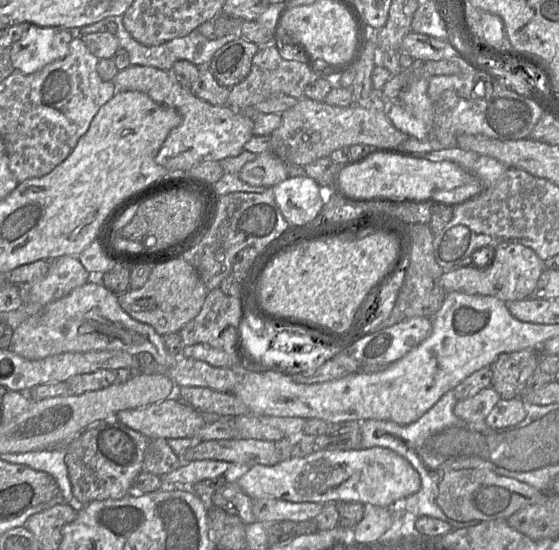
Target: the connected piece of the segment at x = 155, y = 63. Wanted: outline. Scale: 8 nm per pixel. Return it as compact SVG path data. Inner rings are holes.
M111 16L91 25L70 29L72 38L82 38L87 34L96 32L108 32L116 36L120 48L128 52L132 66L155 67L162 71L170 71L173 65L180 60L189 61L197 67L206 67L218 49L240 37L240 35L228 34L215 40L208 40L198 29L195 29L185 37L176 38L158 46L145 46L137 42L125 29L123 16Z

